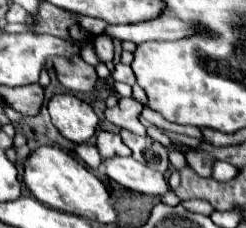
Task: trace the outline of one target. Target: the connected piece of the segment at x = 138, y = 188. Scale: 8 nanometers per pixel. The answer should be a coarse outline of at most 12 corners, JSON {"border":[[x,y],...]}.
{"border":[[135,158],[105,160],[105,174],[147,196],[169,192],[165,176]]}

